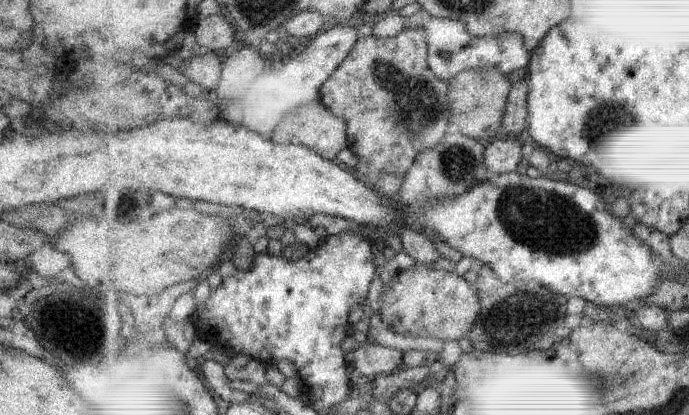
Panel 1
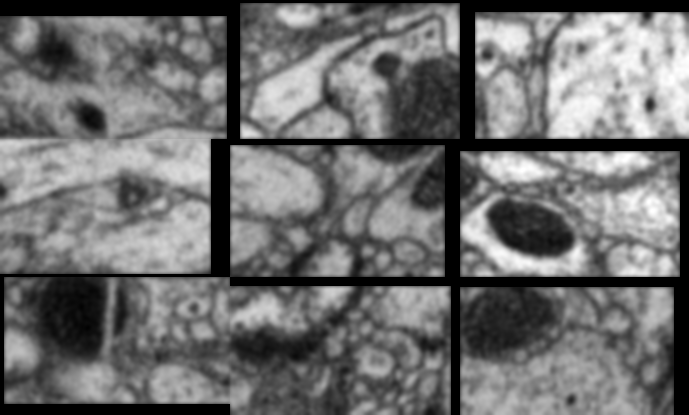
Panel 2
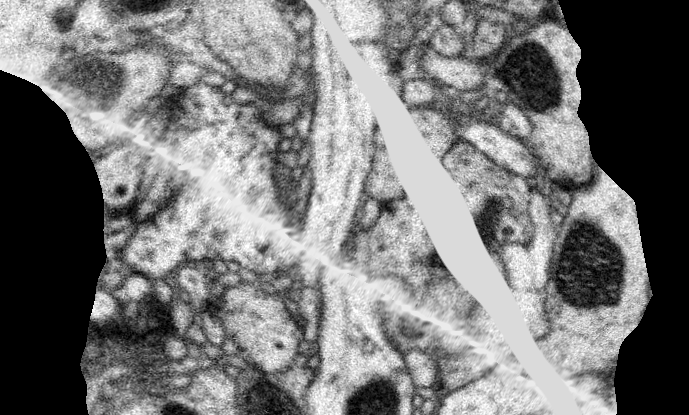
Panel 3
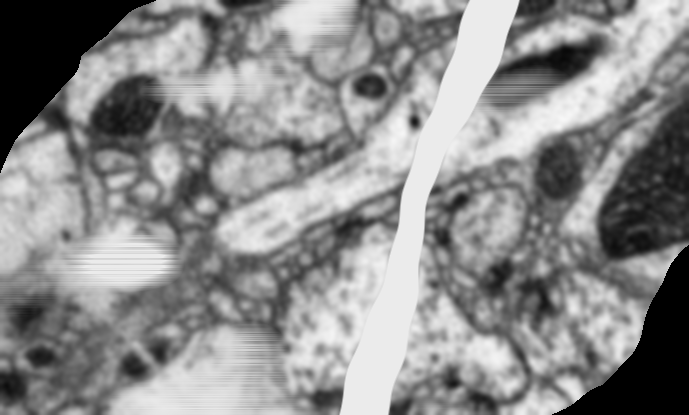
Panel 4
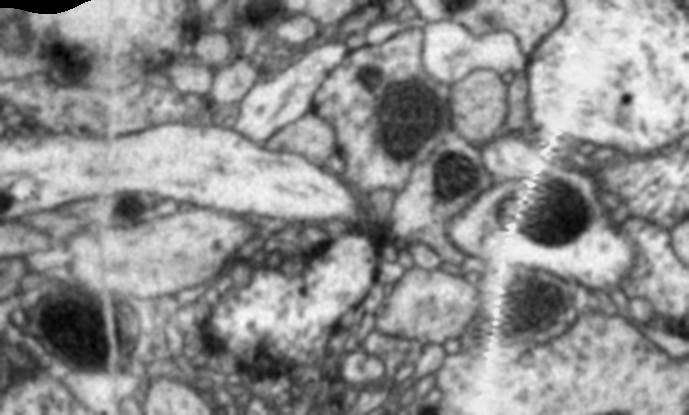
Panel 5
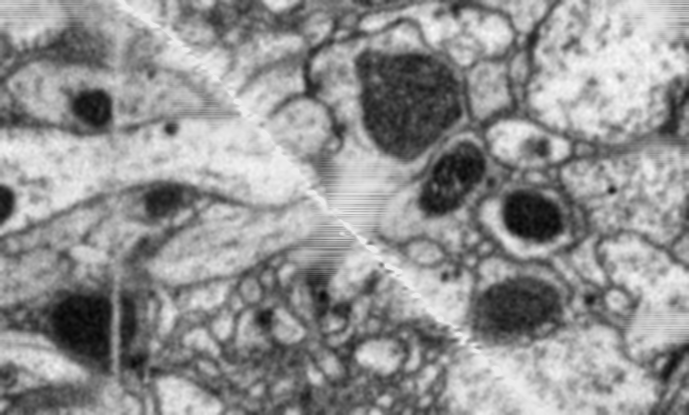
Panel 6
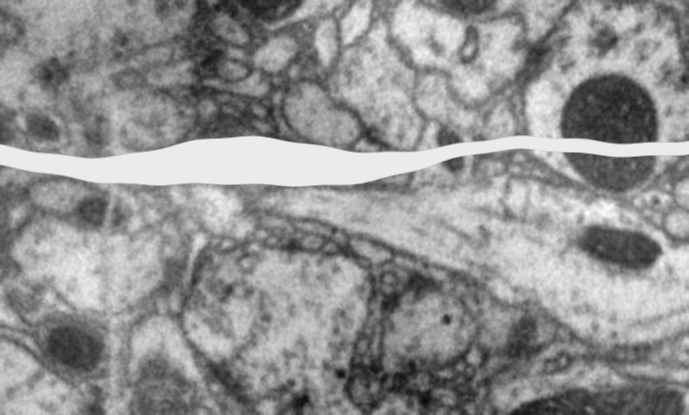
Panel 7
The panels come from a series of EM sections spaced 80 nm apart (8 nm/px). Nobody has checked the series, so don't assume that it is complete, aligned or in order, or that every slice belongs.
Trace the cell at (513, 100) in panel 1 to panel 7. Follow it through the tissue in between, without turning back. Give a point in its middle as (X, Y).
(501, 128)

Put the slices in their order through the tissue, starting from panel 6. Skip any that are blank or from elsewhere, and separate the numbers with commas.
6, 2, 5, 1, 3, 4, 7

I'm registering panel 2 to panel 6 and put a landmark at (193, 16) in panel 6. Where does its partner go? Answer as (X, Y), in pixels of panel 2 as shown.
(187, 37)

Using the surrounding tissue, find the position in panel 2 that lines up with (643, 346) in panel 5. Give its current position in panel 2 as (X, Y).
(619, 365)

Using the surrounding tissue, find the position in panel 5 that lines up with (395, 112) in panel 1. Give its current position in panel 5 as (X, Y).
(385, 120)

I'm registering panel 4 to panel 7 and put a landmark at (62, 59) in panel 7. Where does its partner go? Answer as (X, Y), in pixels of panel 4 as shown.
(31, 289)

